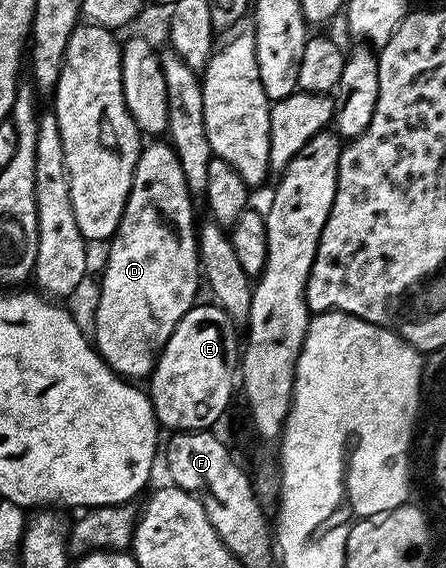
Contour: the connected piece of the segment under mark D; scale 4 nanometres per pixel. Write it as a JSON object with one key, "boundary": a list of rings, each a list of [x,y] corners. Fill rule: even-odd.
{"boundary":[[[167,142],[144,143],[133,170],[133,182],[118,233],[109,241],[111,249],[107,252],[107,265],[99,284],[99,301],[95,304],[95,336],[93,332],[95,351],[117,375],[132,382],[139,382],[142,376],[143,379],[150,377],[165,342],[169,342],[169,334],[177,330],[177,322],[195,307],[199,288],[201,292],[197,219],[191,200],[193,193],[185,182],[185,170],[181,170],[175,149]]]}

